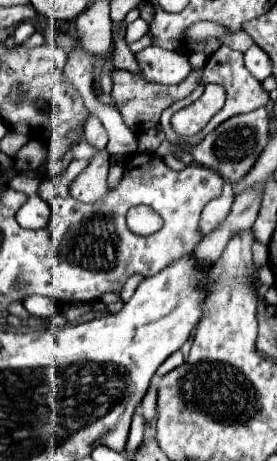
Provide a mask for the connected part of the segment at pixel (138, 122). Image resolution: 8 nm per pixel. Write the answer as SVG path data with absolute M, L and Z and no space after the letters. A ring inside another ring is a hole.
M201 69L199 71L193 71L185 81L183 85L179 83L179 87L159 87L159 83L147 83L147 79L141 79L139 75L133 75L126 70L115 70L111 74L113 83L113 89L111 95L113 97L113 103L115 103L115 109L121 113L125 125L135 131L137 135L141 135L143 131L149 131L153 127L159 125L159 117L163 113L163 109L167 109L171 103L187 97L195 85L199 83L201 79Z

